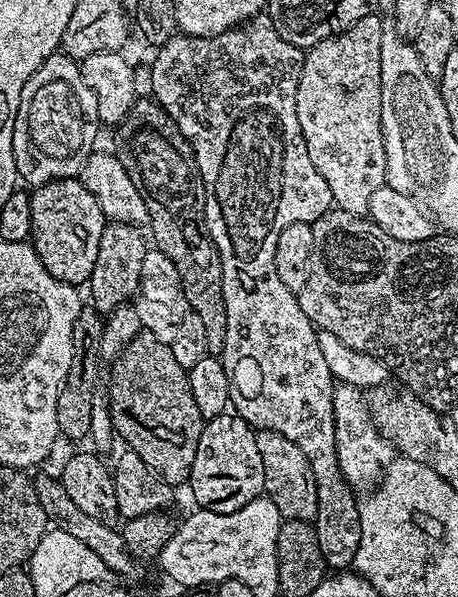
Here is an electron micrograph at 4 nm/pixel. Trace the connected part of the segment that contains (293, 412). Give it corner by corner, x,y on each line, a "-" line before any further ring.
258,16
247,22
234,26
232,30
216,34
210,38
191,38
178,36
172,38
166,46
160,47
153,58
153,67
149,70
149,86
152,97
161,105
175,120
179,132
189,142
193,143
193,155
199,164
199,172
205,181
205,219
211,240
217,245
217,251
221,257
223,268
223,304
227,308
227,336
223,344
223,352
219,355
223,368
227,372
229,381
229,401
232,409
244,422
257,430
274,430
279,436
287,436
291,444
299,444
303,448
303,456
311,464
311,472
315,472
315,488
319,492
319,512
317,513
316,527
319,536
319,549
323,551
323,560
326,567
333,572
345,572
352,567
355,560
355,552
359,552
359,540
361,539
361,507
359,498
354,487
343,476
337,459
335,448
335,416
333,415
333,391
335,379
333,373
327,368
327,360
323,360
323,351
319,349
317,339
318,329
311,320
299,308
297,294
283,280
279,280
279,272
275,272
275,244
279,244
279,236
287,224
299,224
308,222
310,224
323,216
333,206
331,188
327,188
327,180
319,176
315,164
311,164
311,156
307,156
307,144
303,140
303,132
299,128
299,112
297,111
297,89
305,63
305,50
302,47
291,44
279,36
279,32
273,26
273,19
269,16

